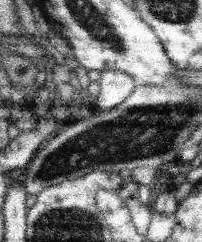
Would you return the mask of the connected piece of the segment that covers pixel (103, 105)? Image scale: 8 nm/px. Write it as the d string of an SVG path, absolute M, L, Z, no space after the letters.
M116 69L102 72L97 82L100 85L100 92L89 103L94 112L100 113L120 105L136 86L136 82L130 75Z

